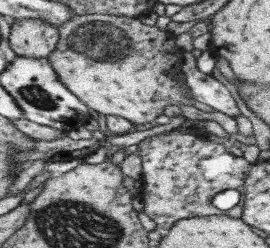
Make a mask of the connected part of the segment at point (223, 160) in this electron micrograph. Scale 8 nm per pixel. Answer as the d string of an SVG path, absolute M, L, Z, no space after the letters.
M172 127L150 132L138 145L138 153L142 161L142 188L139 197L144 204L144 212L157 225L158 230L171 229L173 224L186 218L209 216L211 214L227 214L231 218L239 219L244 209L243 199L232 209L223 211L217 209L213 204L213 198L224 190L237 190L244 195L244 177L247 177L252 164L234 150L234 148L223 141L216 139L211 141L205 138L204 131L200 135L196 133L185 133L173 130Z

